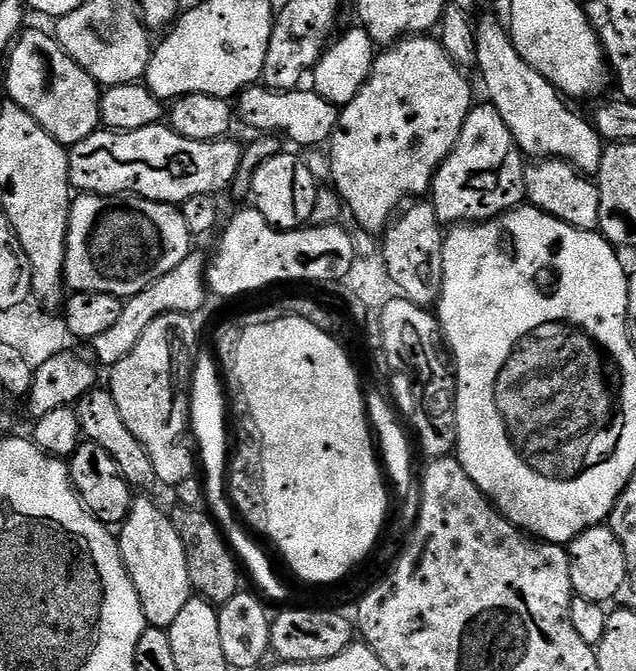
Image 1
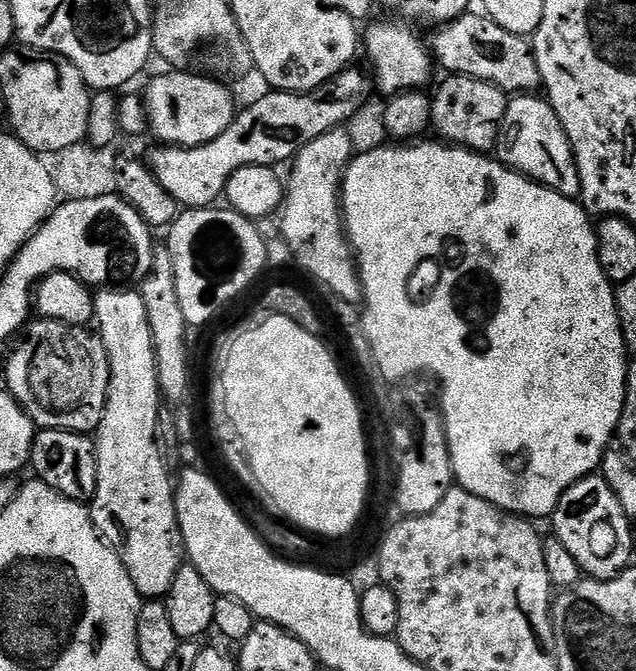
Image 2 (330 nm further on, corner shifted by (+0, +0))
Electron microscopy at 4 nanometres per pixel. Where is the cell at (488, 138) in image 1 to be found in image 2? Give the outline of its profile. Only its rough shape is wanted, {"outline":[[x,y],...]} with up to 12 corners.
{"outline":[[449,75],[432,96],[437,137],[491,153],[509,93]]}

